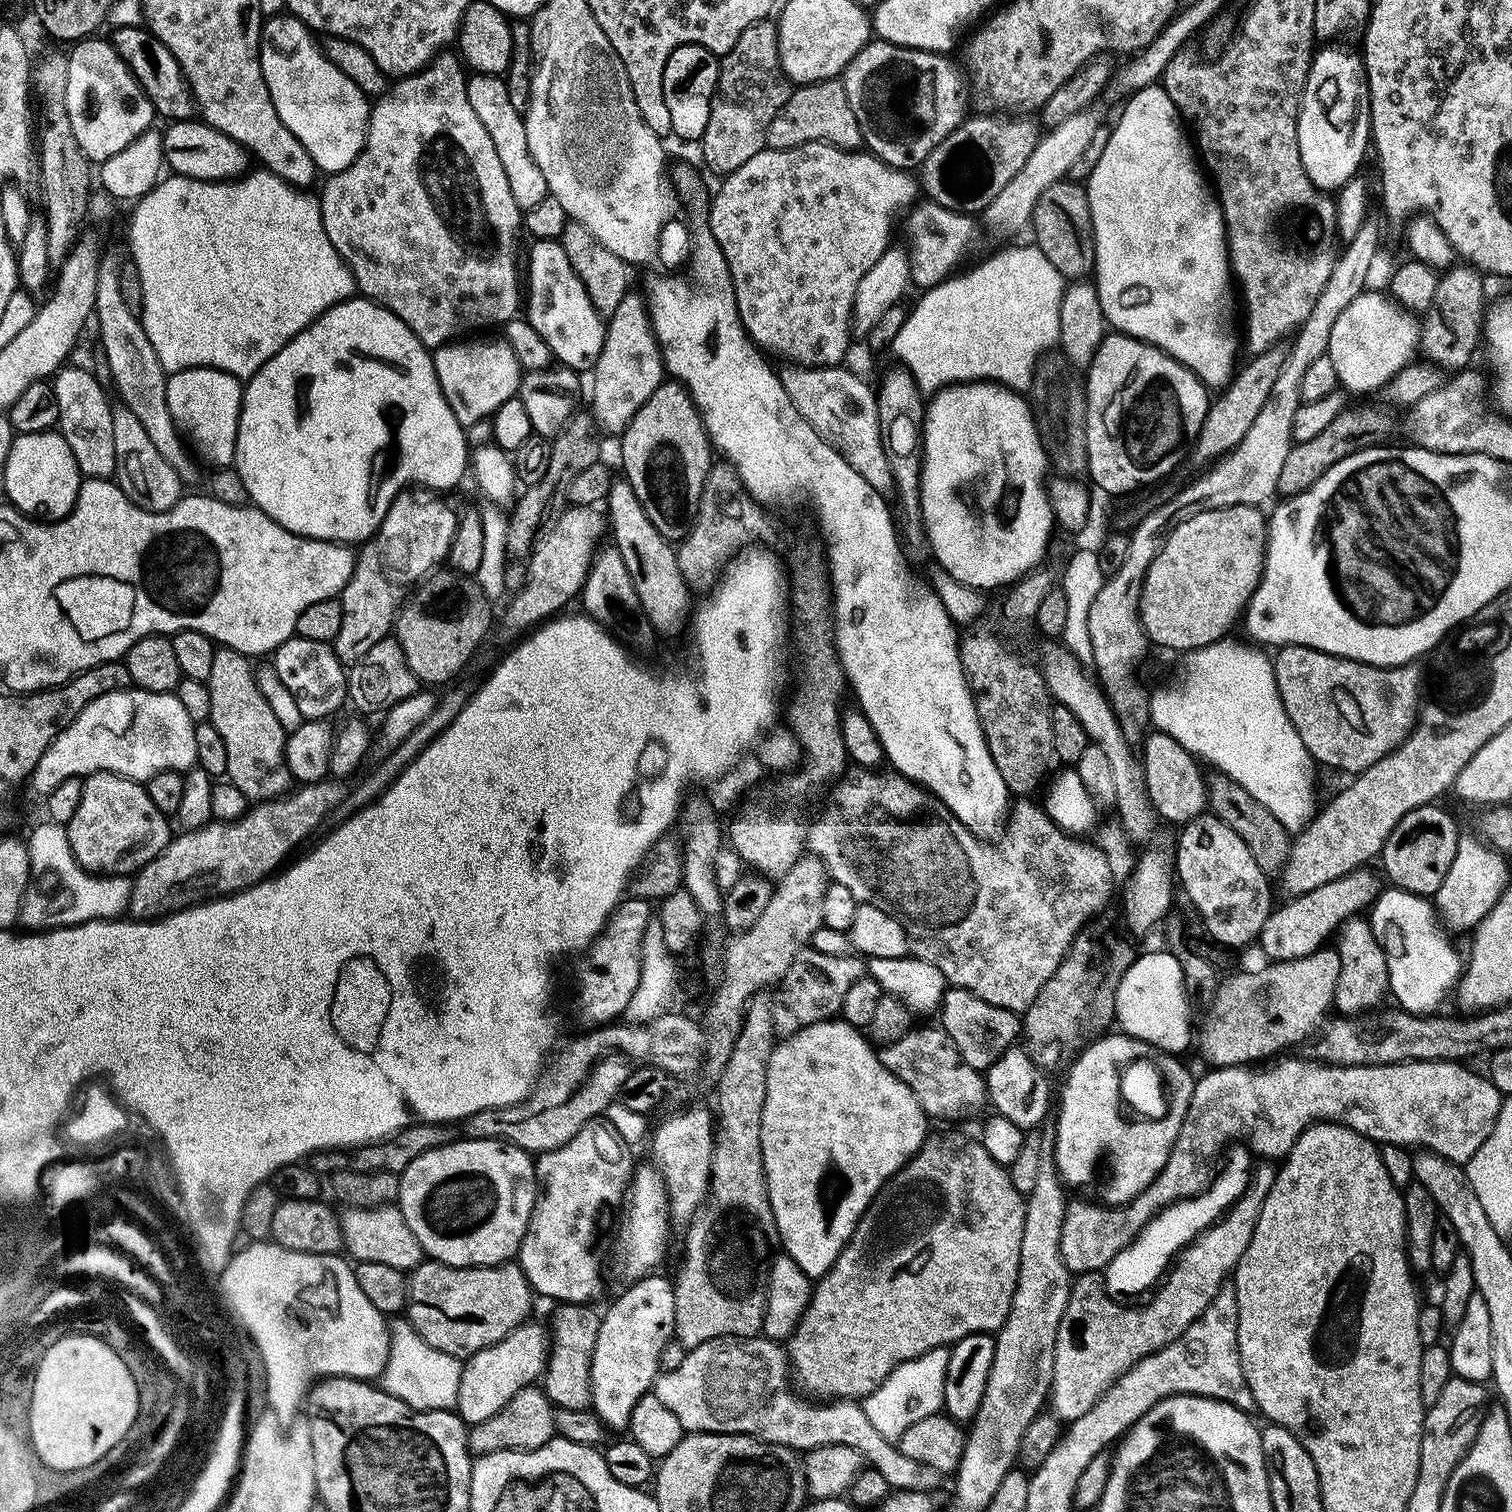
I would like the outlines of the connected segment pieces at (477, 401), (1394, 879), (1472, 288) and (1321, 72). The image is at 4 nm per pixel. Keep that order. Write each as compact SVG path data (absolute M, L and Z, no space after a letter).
M476 338L449 342L432 352L442 394L446 402L450 402L450 410L454 410L454 418L458 418L458 422L465 426L487 421L498 410L498 406L502 406L502 402L513 399L519 393L522 379L520 363L518 358L514 358L507 340L472 339Z
M1433 802L1410 810L1410 814L1390 830L1390 838L1386 838L1384 851L1378 857L1379 863L1384 863L1386 880L1388 875L1389 882L1408 896L1435 897L1438 886L1442 886L1442 878L1446 878L1454 862L1461 833L1456 832L1455 818L1440 806Z
M1467 262L1457 263L1447 269L1437 279L1436 289L1434 290L1434 302L1429 306L1428 311L1423 313L1420 325L1419 351L1423 359L1429 364L1436 364L1443 368L1445 373L1455 374L1467 369L1472 360L1472 355L1476 352L1476 347L1482 344L1482 327L1486 315L1486 303L1484 304L1484 280L1479 268L1472 267Z
M1324 46L1312 58L1312 65L1304 83L1304 92L1300 95L1300 117L1298 118L1298 154L1302 158L1302 166L1314 182L1316 188L1329 194L1341 189L1361 170L1360 163L1364 155L1370 152L1370 133L1372 130L1372 112L1368 108L1368 75L1364 69L1364 61L1359 55L1347 52L1344 48Z

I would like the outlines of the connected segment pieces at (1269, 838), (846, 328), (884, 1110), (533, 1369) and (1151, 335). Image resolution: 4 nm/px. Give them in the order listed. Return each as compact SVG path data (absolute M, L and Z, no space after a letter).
M1213 771L1211 775L1206 780L1211 815L1226 822L1226 826L1230 826L1230 830L1234 830L1234 834L1238 834L1238 838L1246 842L1250 854L1254 854L1254 862L1258 862L1261 870L1269 874L1283 873L1284 864L1288 861L1292 849L1293 837L1282 826L1282 822L1278 822L1278 818L1274 818L1274 814L1270 814L1270 810L1262 806L1262 802L1258 802L1249 792L1242 790L1238 782L1234 782L1222 772Z
M806 142L793 148L766 146L761 152L754 154L750 162L738 166L738 170L734 170L719 181L720 189L717 190L713 200L711 197L706 208L706 223L714 234L714 242L718 242L724 255L742 326L748 331L748 337L757 348L768 354L773 352L774 355L788 360L784 362L791 362L802 368L835 368L845 363L844 355L848 352L848 343L854 340L852 307L858 282L862 282L862 274L866 274L866 270L870 270L870 266L874 266L874 262L878 262L878 258L882 258L884 251L890 247L891 240L888 239L892 236L892 216L898 215L899 212L907 213L912 205L917 203L916 180L912 176L915 175L911 171L892 168L886 161L879 160L867 150L839 148L822 142Z
M833 1018L816 1023L805 1023L799 1030L801 1032L794 1033L789 1040L784 1040L781 1044L779 1041L770 1054L770 1062L766 1070L766 1102L762 1106L760 1149L764 1159L764 1180L768 1183L768 1197L770 1198L770 1206L774 1210L774 1222L776 1223L776 1235L779 1243L787 1256L794 1258L794 1262L798 1262L798 1266L802 1266L805 1274L819 1278L825 1276L834 1266L838 1254L844 1249L846 1242L854 1234L854 1230L860 1227L862 1214L870 1206L873 1198L880 1193L884 1183L895 1172L899 1172L928 1139L930 1120L924 1115L914 1090L910 1090L910 1086L906 1086L906 1082L899 1080L880 1061L879 1051L875 1047L872 1049L873 1041L861 1029L846 1023L842 1018Z
M525 1322L506 1338L478 1350L463 1361L458 1382L458 1402L455 1411L471 1426L478 1422L486 1422L490 1414L498 1414L518 1390L535 1385L541 1379L548 1363L548 1346L550 1332L540 1324Z
M1154 83L1131 93L1127 100L1128 105L1125 106L1120 121L1112 128L1110 142L1106 142L1106 151L1103 152L1102 159L1099 160L1098 166L1094 166L1086 181L1092 215L1092 233L1096 239L1094 283L1098 290L1098 298L1102 302L1104 318L1111 327L1112 324L1116 327L1113 329L1117 333L1153 344L1155 348L1162 349L1167 356L1182 362L1182 366L1190 369L1209 389L1220 390L1231 381L1237 371L1236 351L1242 348L1242 340L1238 335L1238 292L1234 287L1232 263L1228 260L1228 235L1224 229L1224 215L1220 209L1220 202L1198 163L1197 153L1178 119L1174 102L1170 102L1166 90L1159 83Z

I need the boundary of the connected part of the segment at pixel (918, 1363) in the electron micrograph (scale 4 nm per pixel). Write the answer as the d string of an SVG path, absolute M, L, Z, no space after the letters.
M947 1347L935 1348L910 1362L900 1364L868 1396L863 1397L862 1407L866 1418L874 1422L874 1430L887 1440L899 1441L900 1435L914 1422L927 1416L935 1416L944 1406L944 1375L948 1365Z

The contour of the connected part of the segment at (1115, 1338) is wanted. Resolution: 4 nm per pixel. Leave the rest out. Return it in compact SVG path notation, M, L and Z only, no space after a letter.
M1268 1162L1261 1164L1264 1165L1255 1169L1254 1182L1248 1185L1243 1196L1180 1252L1162 1283L1155 1289L1156 1297L1149 1304L1141 1308L1124 1308L1128 1306L1114 1302L1105 1293L1097 1273L1085 1272L1075 1277L1054 1346L1050 1412L1057 1420L1071 1422L1082 1418L1082 1414L1098 1402L1102 1393L1122 1373L1150 1353L1162 1350L1177 1340L1204 1313L1206 1306L1214 1302L1218 1290L1225 1287L1227 1280L1224 1279L1235 1273L1236 1263L1242 1258L1246 1246L1250 1246L1262 1202L1276 1181L1277 1169L1271 1168Z

